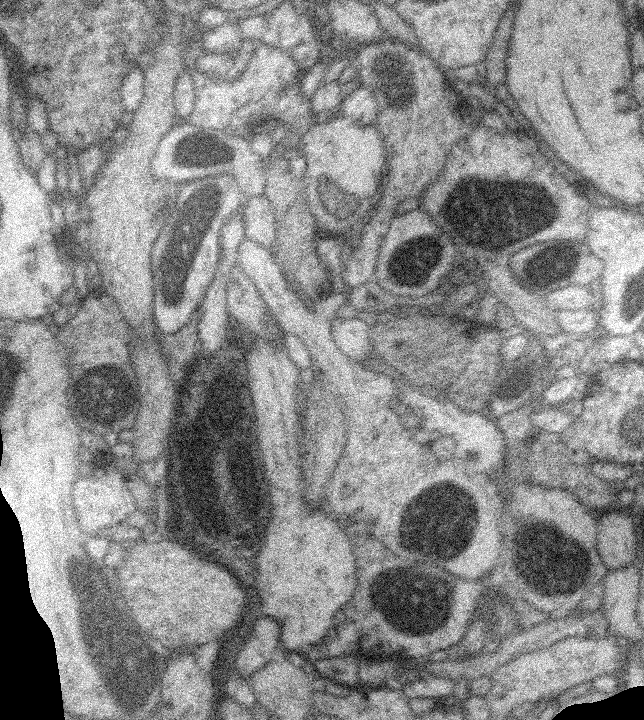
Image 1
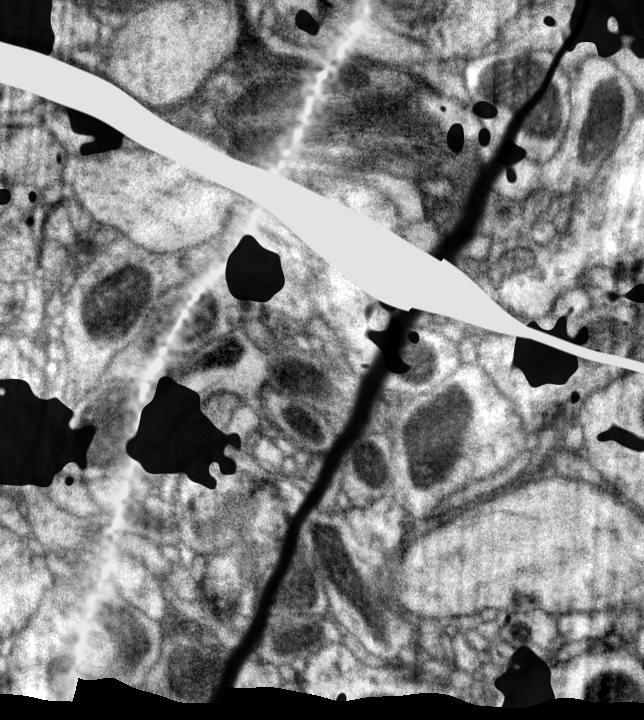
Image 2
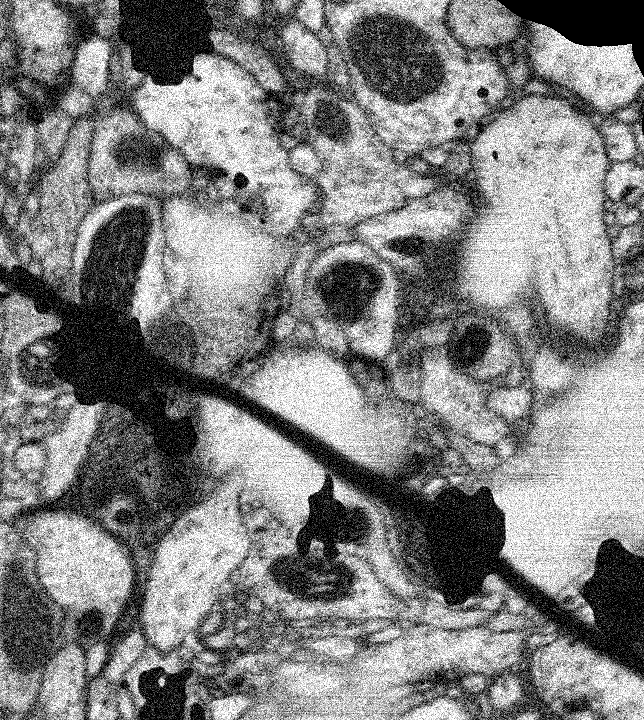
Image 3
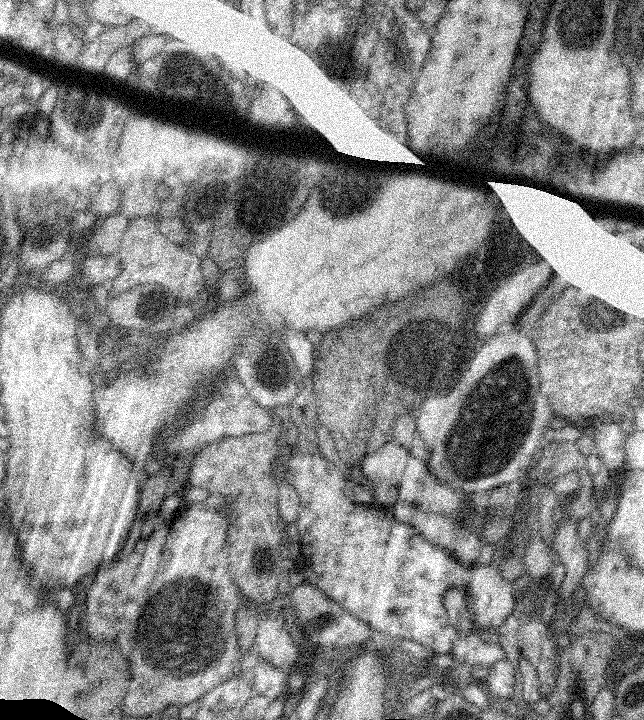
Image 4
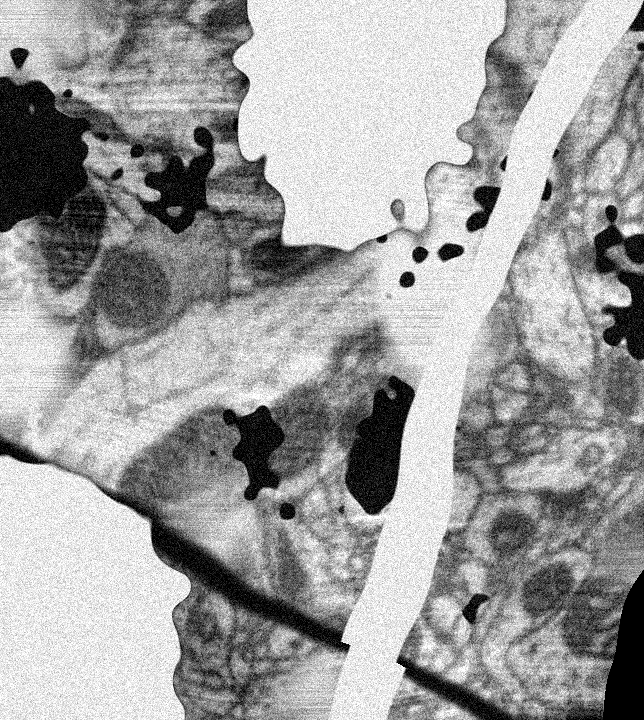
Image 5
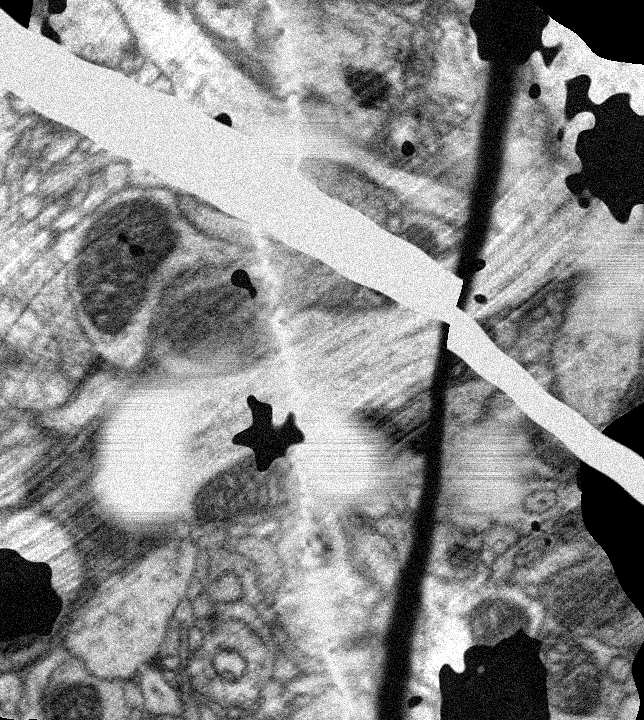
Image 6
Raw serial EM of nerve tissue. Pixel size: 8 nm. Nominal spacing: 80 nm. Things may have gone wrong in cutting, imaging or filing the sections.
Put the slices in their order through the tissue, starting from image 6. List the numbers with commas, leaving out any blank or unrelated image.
6, 5, 4, 3, 2, 1

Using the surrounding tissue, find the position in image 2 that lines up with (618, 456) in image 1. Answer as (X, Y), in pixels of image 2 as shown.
(182, 489)

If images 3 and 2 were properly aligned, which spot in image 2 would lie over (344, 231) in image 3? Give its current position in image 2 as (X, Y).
(476, 347)

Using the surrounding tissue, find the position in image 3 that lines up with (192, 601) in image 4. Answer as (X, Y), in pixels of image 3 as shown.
(388, 82)

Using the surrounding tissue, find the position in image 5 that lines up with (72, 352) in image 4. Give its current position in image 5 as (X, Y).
(517, 300)

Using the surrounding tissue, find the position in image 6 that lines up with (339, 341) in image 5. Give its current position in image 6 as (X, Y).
(412, 374)

